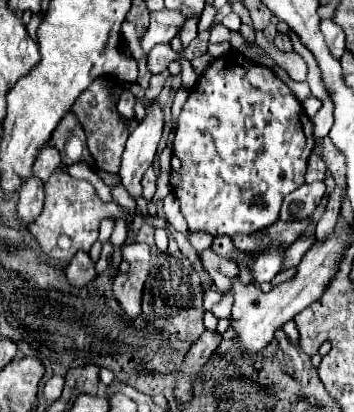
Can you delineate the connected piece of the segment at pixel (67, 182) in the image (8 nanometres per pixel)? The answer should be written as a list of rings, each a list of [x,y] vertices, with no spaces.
[[[58,169],[52,173],[48,183],[44,185],[44,193],[46,193],[44,211],[28,227],[28,231],[36,237],[42,251],[54,259],[72,259],[78,251],[90,251],[92,243],[98,239],[98,225],[104,217],[123,218],[126,223],[130,223],[138,214],[137,210],[128,213],[114,202],[100,201],[92,183],[78,181],[78,179],[70,177],[70,173],[64,169]]]

